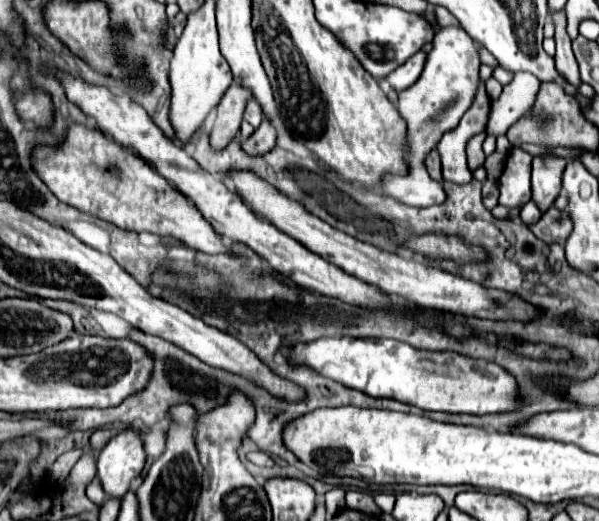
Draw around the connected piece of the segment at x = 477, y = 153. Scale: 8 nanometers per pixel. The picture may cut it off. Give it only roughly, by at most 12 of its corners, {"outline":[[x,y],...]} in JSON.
{"outline":[[486,133],[474,135],[466,145],[468,167],[484,165],[482,144]]}

